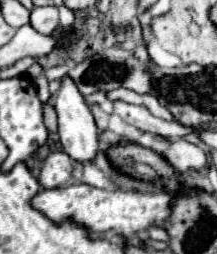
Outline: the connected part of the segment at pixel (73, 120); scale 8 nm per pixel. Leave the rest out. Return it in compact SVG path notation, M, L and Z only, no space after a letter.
M69 75L61 79L59 91L53 95L53 107L59 115L59 137L63 151L75 161L93 161L99 151L97 125L85 97Z

